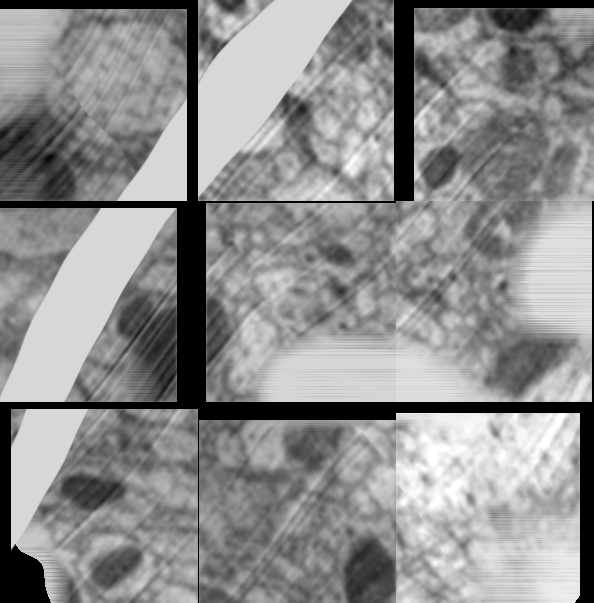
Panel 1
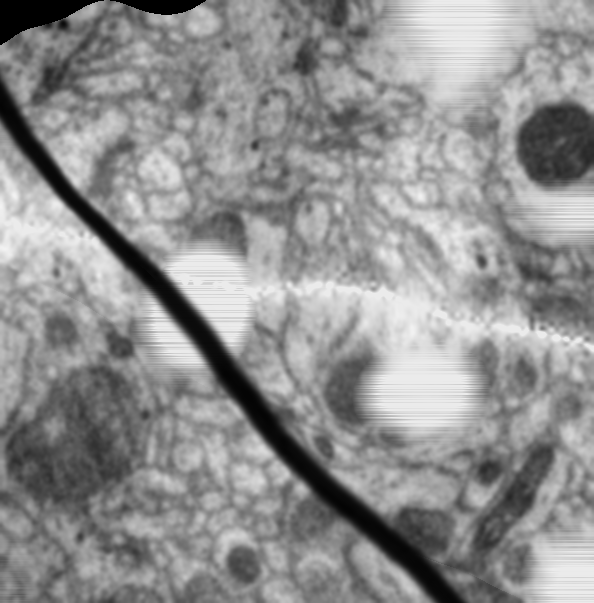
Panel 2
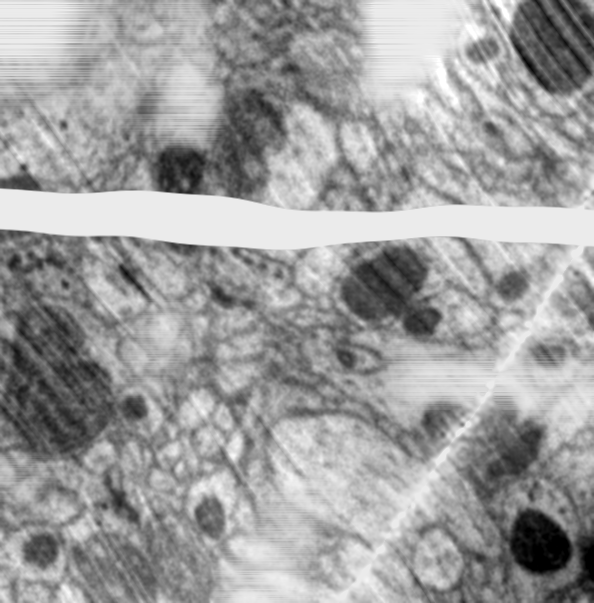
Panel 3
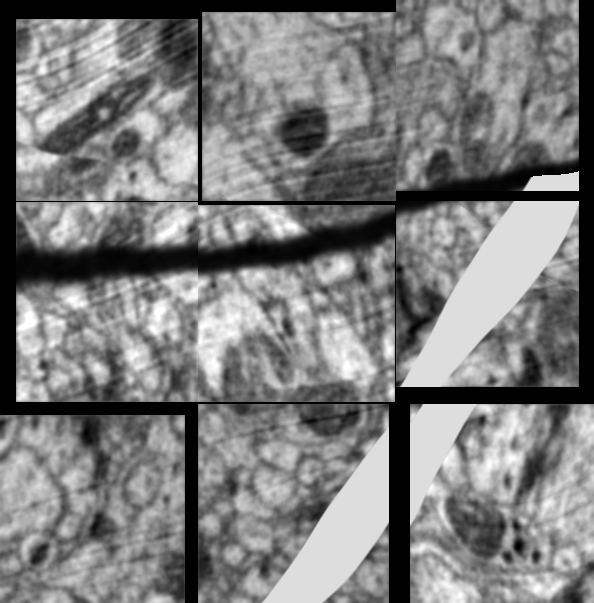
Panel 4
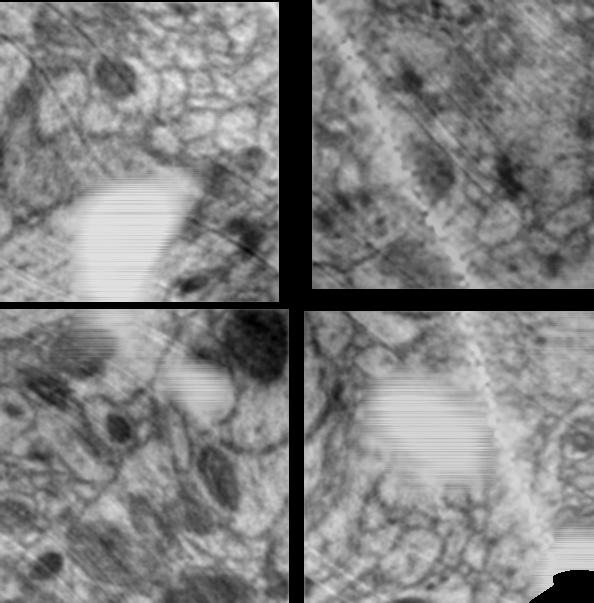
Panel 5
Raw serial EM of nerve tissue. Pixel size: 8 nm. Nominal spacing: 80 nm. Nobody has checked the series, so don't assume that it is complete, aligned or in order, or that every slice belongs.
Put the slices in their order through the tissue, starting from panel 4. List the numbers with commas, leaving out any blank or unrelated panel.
4, 2, 5, 3, 1

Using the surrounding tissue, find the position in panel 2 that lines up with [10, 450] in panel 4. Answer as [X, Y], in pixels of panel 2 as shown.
[414, 81]

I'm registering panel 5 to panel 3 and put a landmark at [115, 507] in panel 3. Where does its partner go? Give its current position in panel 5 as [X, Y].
[178, 6]

